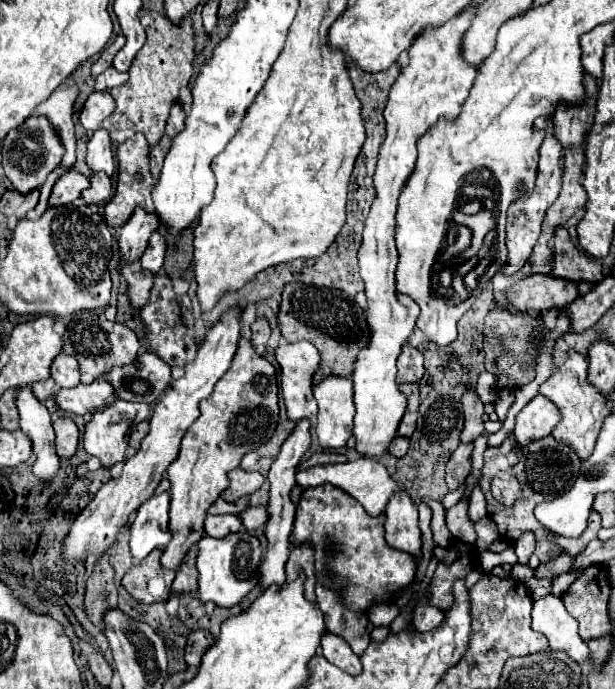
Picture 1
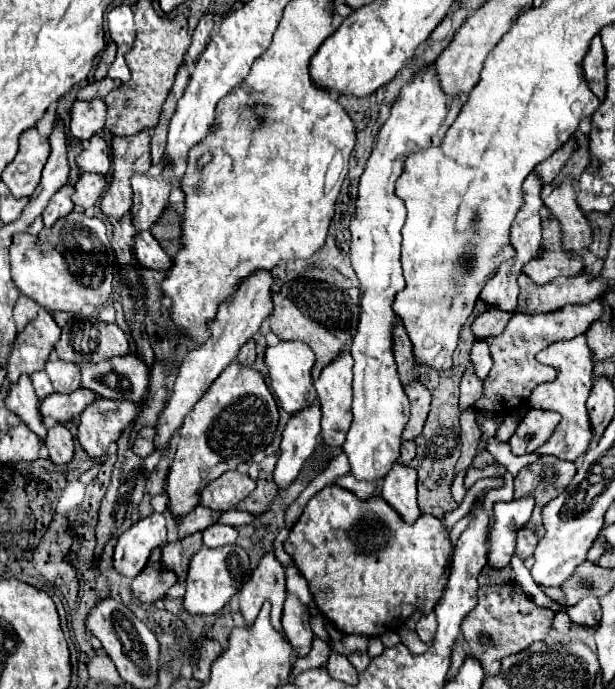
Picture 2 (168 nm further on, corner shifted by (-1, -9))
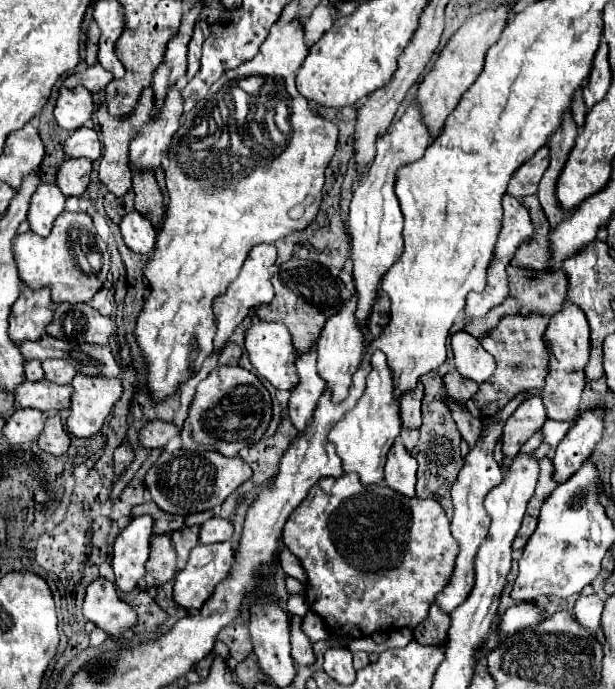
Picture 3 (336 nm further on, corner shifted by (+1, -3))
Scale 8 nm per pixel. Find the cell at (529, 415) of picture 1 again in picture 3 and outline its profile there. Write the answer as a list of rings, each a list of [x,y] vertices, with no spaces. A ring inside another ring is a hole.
[[[527,398],[505,422],[503,428],[503,454],[513,458],[519,454],[521,446],[545,424],[547,412],[541,398]]]

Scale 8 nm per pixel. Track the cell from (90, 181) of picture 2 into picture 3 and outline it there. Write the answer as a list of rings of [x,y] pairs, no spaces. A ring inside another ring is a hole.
[[[67,158],[57,170],[57,186],[65,196],[79,196],[89,186],[91,160],[87,158]]]

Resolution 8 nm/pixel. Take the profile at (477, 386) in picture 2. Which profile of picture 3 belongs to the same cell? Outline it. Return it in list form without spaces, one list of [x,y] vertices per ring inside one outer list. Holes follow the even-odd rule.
[[[465,330],[451,336],[451,348],[455,354],[455,366],[463,376],[473,378],[475,382],[485,382],[493,374],[495,358]]]

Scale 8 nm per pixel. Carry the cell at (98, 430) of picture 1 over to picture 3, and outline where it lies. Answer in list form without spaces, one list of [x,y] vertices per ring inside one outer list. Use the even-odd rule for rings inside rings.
[[[75,374],[73,396],[67,416],[67,430],[75,436],[87,438],[101,430],[105,418],[113,412],[113,404],[119,400],[123,388],[119,378],[91,378]]]

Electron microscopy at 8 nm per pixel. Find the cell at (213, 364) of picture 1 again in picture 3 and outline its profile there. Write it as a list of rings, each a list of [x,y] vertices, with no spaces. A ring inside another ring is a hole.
[[[257,244],[247,260],[243,262],[243,268],[239,272],[239,276],[229,284],[227,292],[221,294],[219,298],[215,298],[213,302],[213,312],[217,318],[217,334],[215,334],[215,354],[219,354],[219,350],[225,346],[225,342],[229,340],[229,336],[233,334],[235,326],[243,322],[243,318],[249,314],[249,310],[253,306],[261,306],[265,302],[269,302],[273,298],[273,286],[271,286],[271,274],[269,268],[271,264],[275,264],[277,260],[277,248],[275,244]]]

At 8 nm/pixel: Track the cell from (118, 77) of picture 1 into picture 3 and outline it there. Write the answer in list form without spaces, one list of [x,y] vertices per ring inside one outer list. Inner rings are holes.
[[[93,66],[93,68],[77,74],[77,82],[83,84],[85,88],[89,88],[89,90],[91,90],[91,88],[97,88],[97,86],[109,84],[111,78],[113,78],[113,76],[111,76],[109,72],[105,72],[101,66]]]

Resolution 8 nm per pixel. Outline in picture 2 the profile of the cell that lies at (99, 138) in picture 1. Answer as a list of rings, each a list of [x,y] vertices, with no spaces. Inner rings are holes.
[[[95,134],[89,140],[89,146],[77,156],[77,166],[83,172],[101,172],[107,174],[111,168],[111,158],[109,158],[109,144]]]

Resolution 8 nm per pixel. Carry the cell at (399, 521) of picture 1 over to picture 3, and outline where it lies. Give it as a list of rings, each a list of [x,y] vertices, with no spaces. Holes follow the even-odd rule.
[[[397,438],[387,454],[387,464],[385,464],[387,486],[411,498],[415,496],[415,472],[417,472],[417,460],[405,450],[403,442]]]

